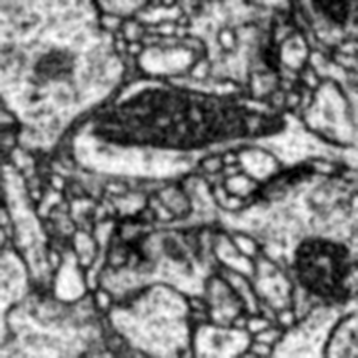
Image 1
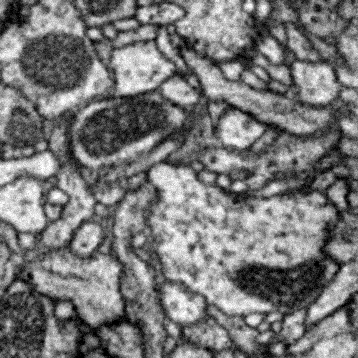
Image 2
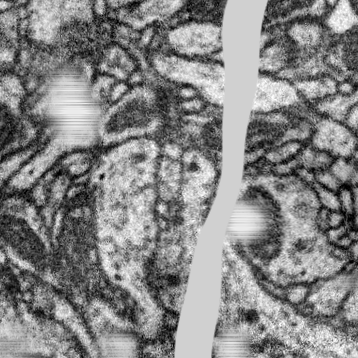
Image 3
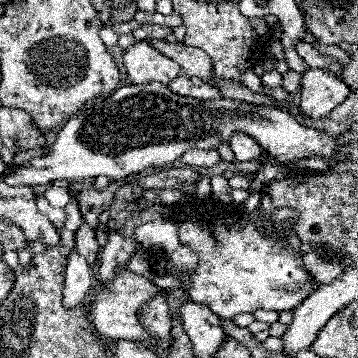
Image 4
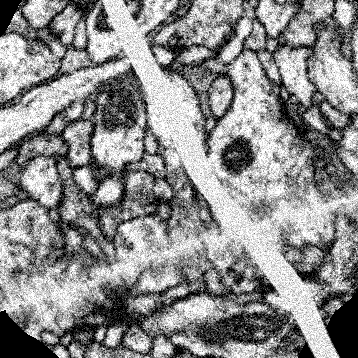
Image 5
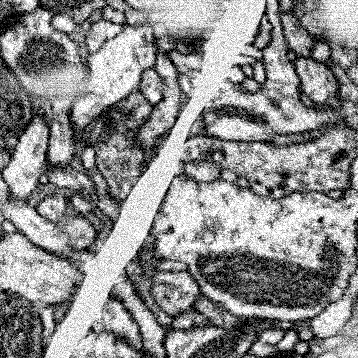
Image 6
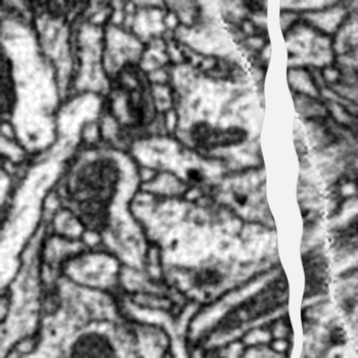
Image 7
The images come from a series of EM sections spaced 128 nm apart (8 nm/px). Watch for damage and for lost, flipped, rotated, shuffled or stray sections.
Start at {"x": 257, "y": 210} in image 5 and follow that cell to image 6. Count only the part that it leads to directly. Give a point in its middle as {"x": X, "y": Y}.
{"x": 233, "y": 113}

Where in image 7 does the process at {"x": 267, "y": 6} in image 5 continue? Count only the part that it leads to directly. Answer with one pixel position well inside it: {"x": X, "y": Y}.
{"x": 149, "y": 22}

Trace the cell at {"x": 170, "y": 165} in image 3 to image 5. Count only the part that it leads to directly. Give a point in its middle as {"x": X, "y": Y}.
{"x": 154, "y": 165}

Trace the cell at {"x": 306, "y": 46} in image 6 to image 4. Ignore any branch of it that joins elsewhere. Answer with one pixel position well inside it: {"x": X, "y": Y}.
{"x": 311, "y": 56}

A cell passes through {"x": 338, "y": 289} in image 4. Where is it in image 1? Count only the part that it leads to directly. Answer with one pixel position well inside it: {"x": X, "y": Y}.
{"x": 301, "y": 354}

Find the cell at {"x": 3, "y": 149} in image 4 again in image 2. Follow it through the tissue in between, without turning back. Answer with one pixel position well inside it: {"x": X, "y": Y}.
{"x": 17, "y": 121}

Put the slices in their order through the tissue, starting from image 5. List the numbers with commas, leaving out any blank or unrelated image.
5, 7, 3, 6, 2, 4, 1

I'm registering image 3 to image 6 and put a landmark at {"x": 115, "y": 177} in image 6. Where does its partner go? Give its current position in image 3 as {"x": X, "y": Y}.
{"x": 158, "y": 125}

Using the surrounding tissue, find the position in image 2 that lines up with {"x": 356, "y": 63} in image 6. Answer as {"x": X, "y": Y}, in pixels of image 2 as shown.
{"x": 348, "y": 53}

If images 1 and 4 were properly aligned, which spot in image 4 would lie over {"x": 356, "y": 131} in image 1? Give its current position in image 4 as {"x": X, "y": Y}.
{"x": 351, "y": 126}

